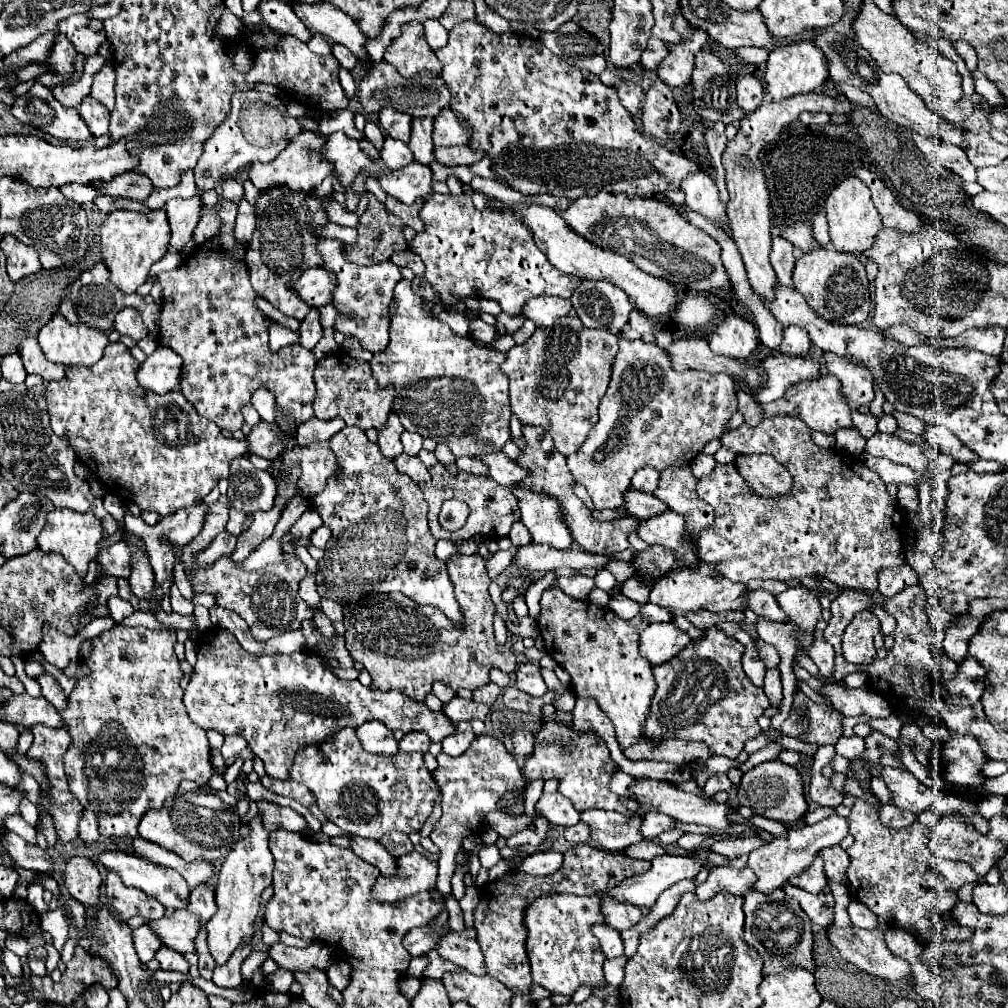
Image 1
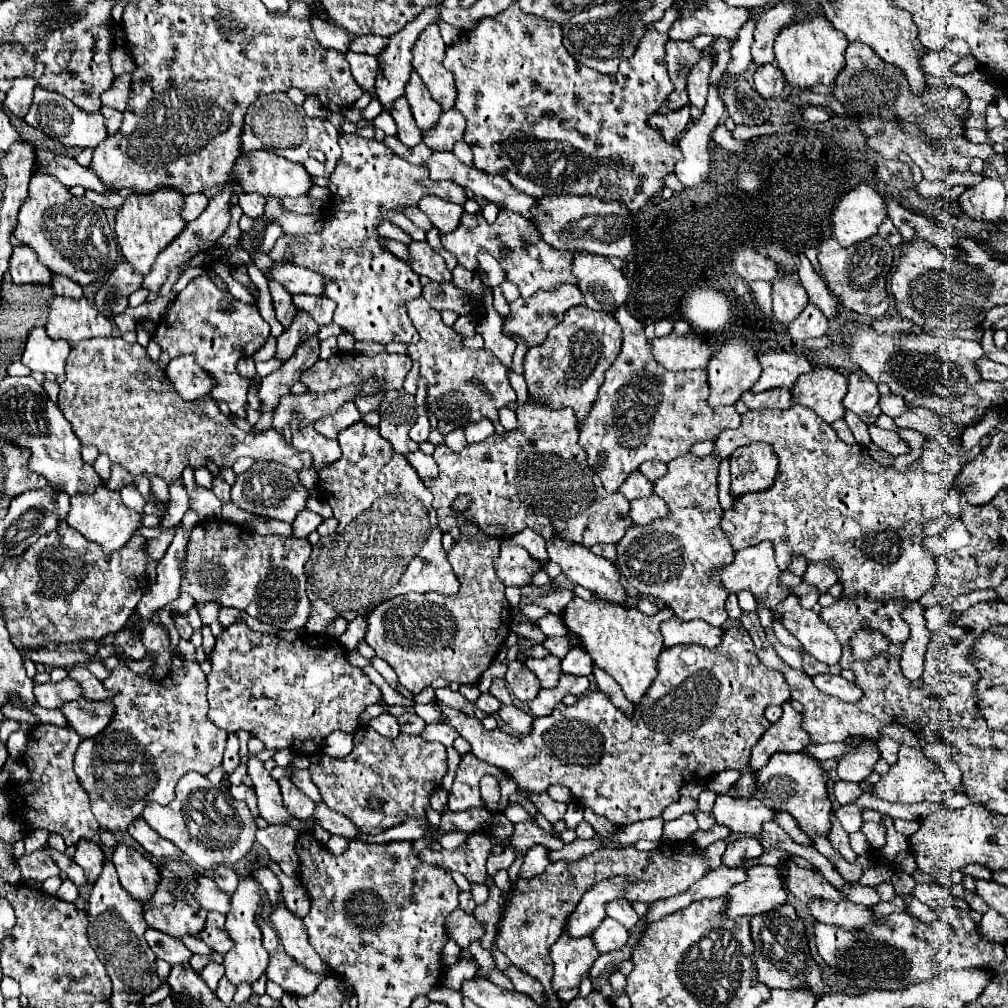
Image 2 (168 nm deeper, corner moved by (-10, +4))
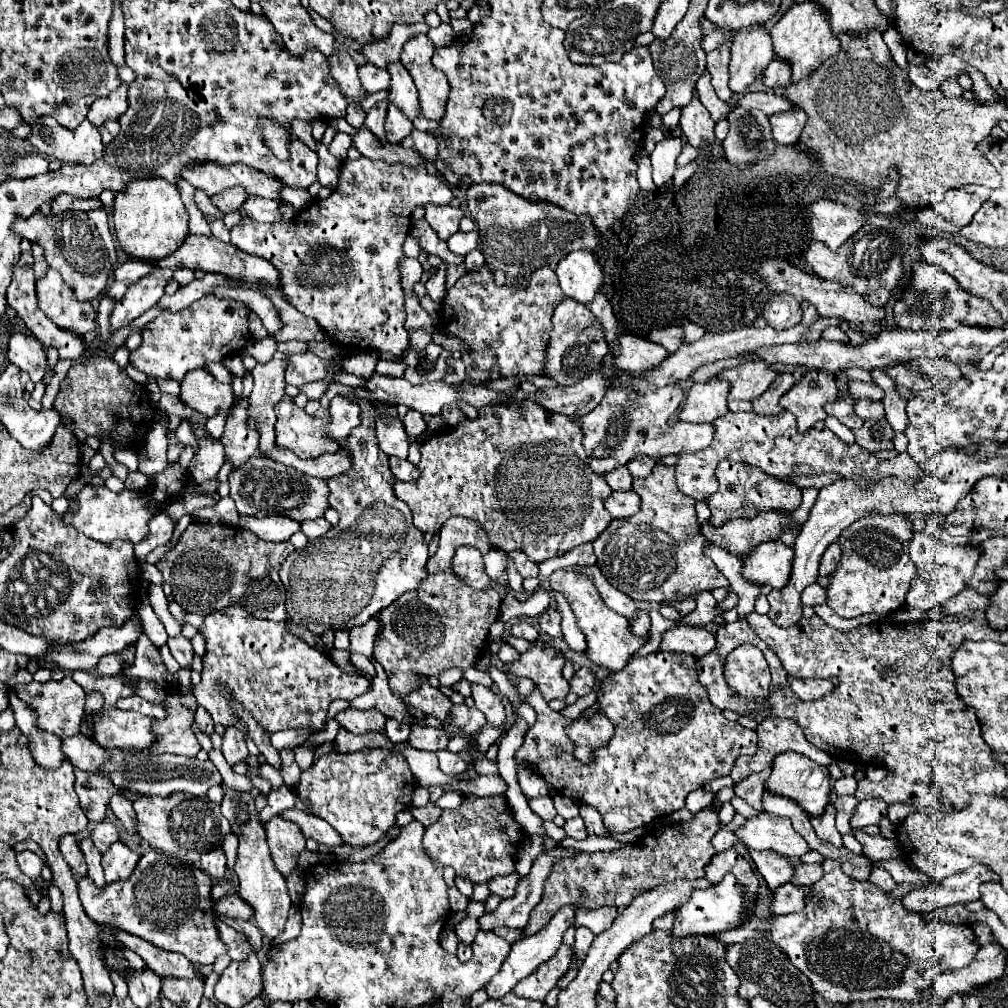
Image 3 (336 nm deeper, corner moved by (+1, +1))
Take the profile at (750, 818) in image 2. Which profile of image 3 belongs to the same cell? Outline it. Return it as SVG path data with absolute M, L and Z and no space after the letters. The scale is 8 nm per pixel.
M767 811L759 813L757 817L747 817L745 823L733 833L749 849L767 849L783 857L801 857L809 851L805 841L793 833L789 819L771 815Z

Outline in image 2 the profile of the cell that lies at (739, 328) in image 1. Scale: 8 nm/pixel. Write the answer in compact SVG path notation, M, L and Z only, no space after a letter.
M736 334L736 336L730 336L724 340L720 352L716 352L710 362L708 362L708 384L710 384L710 398L708 398L708 404L712 408L716 406L730 406L734 404L742 392L750 390L752 384L758 382L760 378L760 364L758 364L758 358L756 358L756 352L750 344L750 340L742 334Z

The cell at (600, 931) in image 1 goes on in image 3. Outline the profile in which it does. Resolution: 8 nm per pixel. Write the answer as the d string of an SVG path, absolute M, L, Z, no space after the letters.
M577 927L575 931L575 943L572 949L575 951L576 960L584 960L591 943L593 943L595 935L589 931L587 927Z

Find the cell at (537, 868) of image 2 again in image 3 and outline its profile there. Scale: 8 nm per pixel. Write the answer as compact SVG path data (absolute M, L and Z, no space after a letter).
M513 871L513 873L505 875L505 877L499 875L499 877L493 877L493 879L489 881L489 889L491 889L491 893L499 895L501 899L507 899L507 897L513 897L515 887L517 887L517 881L519 881L517 871Z

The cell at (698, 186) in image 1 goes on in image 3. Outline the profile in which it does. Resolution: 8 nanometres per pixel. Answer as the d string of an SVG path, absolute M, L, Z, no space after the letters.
M667 137L651 153L653 181L657 187L663 187L673 179L673 173L677 169L677 157L685 143L685 137Z

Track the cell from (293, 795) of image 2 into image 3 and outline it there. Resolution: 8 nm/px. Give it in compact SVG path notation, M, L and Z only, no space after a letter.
M281 815L271 817L265 823L265 831L275 867L287 875L295 867L295 857L305 849L305 835L295 821L283 819Z

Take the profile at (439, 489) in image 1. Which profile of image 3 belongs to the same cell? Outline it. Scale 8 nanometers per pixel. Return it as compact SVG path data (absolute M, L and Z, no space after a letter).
M533 401L521 405L491 405L479 409L475 421L467 419L449 431L435 431L421 445L421 477L413 483L397 481L395 495L411 507L413 525L423 533L439 531L451 515L475 519L485 527L493 547L503 551L523 549L531 561L541 563L549 557L563 555L581 543L595 541L613 521L603 501L611 489L603 477L597 477L585 461L581 429L565 415L541 409Z

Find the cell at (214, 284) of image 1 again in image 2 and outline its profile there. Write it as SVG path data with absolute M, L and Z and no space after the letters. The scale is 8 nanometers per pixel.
M208 276L194 278L174 300L162 324L158 324L152 340L170 356L178 358L184 354L196 356L196 362L216 378L216 388L212 390L214 400L224 400L232 414L246 418L244 404L246 392L250 388L250 380L242 378L236 372L236 362L240 358L252 356L262 348L266 338L270 336L268 322L260 316L256 306L248 306L232 298L230 294L216 288L216 284Z

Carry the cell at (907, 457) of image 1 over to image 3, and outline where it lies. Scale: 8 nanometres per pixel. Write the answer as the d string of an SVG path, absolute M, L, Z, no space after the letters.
M887 419L865 421L863 427L853 433L855 433L857 445L861 445L863 449L867 449L871 453L893 449L893 429L889 427Z

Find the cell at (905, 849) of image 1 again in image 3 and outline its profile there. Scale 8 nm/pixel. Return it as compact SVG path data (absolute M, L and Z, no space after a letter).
M861 829L851 831L853 837L863 845L863 853L871 861L897 858L902 854L900 843L895 839L887 839L883 835L867 835Z

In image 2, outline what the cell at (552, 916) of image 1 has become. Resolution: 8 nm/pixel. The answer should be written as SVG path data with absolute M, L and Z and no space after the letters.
M562 934L550 948L550 958L554 964L552 988L554 992L564 988L580 986L580 976L588 972L598 958L598 950L590 936L568 938Z

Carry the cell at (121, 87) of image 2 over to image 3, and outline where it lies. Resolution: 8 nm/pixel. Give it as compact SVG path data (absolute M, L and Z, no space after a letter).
M121 83L113 93L109 93L103 99L93 101L93 105L89 107L89 115L87 119L93 125L103 125L107 119L119 119L121 113L125 113L127 109L127 83Z

